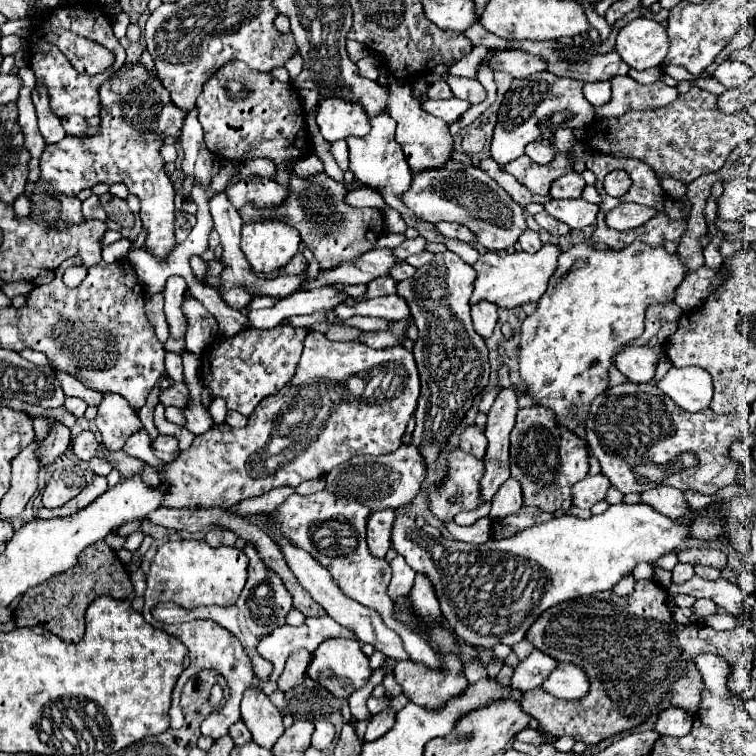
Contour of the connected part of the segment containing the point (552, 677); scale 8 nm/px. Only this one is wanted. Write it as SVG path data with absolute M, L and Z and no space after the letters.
M558 663L558 667L544 679L540 687L560 699L578 699L586 693L590 683L580 667L570 663Z

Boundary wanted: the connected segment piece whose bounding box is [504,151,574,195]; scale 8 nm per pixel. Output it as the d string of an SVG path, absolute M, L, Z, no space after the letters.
M568 151L566 153L558 153L554 157L554 161L546 163L546 165L538 165L528 155L522 155L516 161L512 161L510 165L506 165L504 169L508 173L512 173L532 193L538 193L538 195L548 195L552 183L558 177L574 171L572 163L570 163L570 153Z

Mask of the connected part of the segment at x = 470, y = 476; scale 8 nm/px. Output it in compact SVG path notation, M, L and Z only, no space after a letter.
M448 453L448 475L438 489L430 489L430 509L442 521L452 521L460 511L472 511L484 505L480 479L484 463L468 453Z

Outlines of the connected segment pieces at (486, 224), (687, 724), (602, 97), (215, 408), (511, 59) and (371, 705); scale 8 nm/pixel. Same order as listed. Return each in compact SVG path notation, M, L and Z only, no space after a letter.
M456 159L446 161L442 167L414 173L414 185L402 195L402 201L418 219L430 223L456 221L468 227L476 235L476 243L490 251L512 247L526 229L522 207L516 201L512 203L512 197L494 179L490 179L488 173L476 165L464 165Z
M666 709L662 715L658 715L658 721L654 729L660 735L672 735L672 737L684 737L690 733L694 723L694 717L686 713L684 709Z
M594 81L594 83L586 83L586 85L584 85L584 97L586 97L594 107L600 107L600 105L608 103L610 97L612 97L610 81Z
M214 399L210 403L210 415L212 415L212 421L214 423L224 423L224 417L226 417L226 403L222 403L222 399Z
M496 51L488 59L488 67L492 71L504 71L516 79L522 79L528 77L530 73L544 71L546 63L540 57L534 57L524 51Z
M371 696L367 701L367 708L370 711L370 714L374 715L387 709L389 704L389 700L385 697L376 698Z

